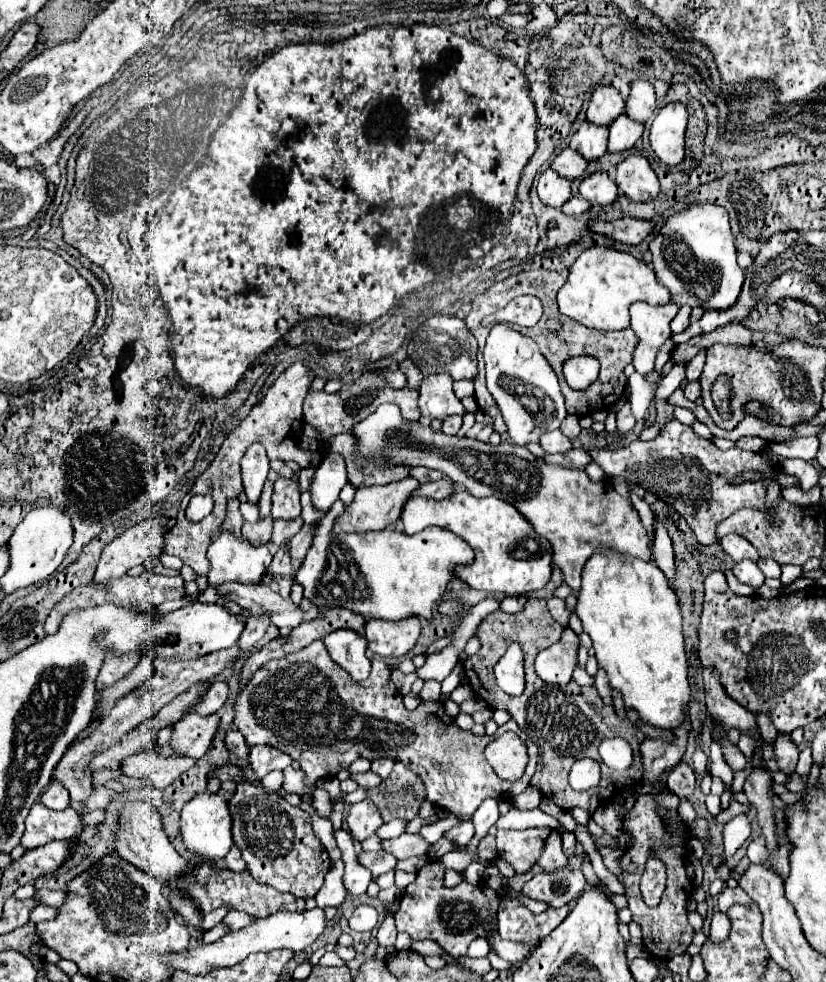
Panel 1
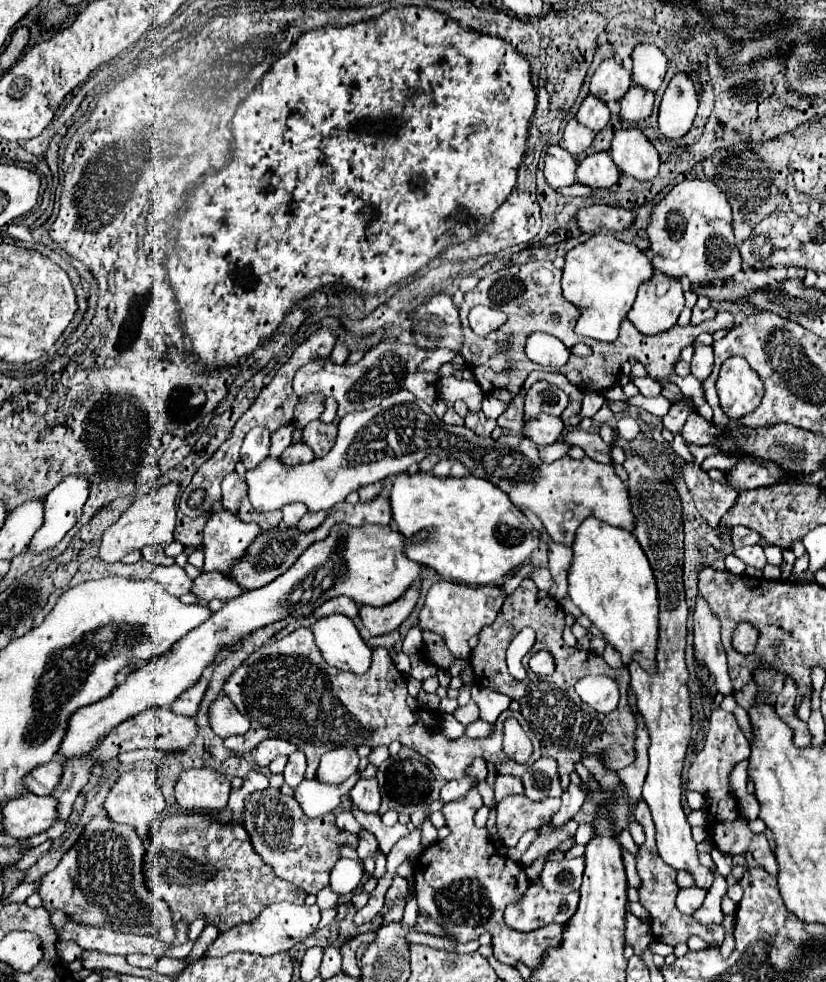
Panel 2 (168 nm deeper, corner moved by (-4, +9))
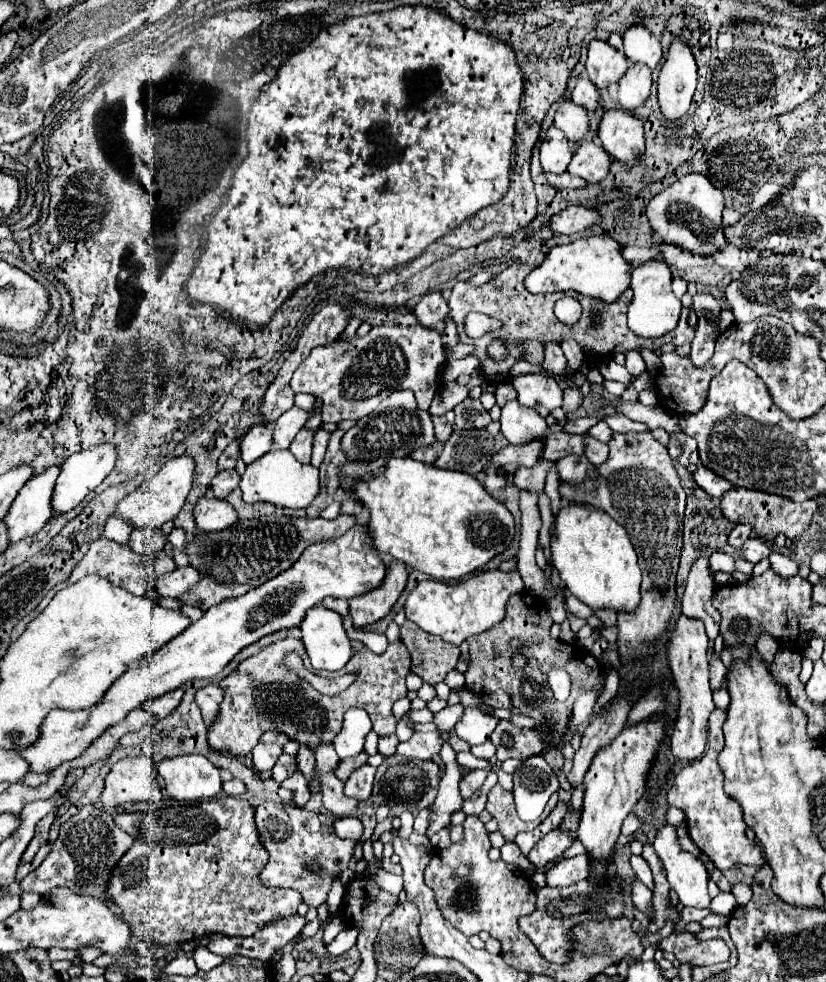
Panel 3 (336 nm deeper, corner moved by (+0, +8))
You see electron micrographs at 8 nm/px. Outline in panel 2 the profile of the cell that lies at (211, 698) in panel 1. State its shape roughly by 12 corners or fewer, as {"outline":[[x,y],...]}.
{"outline":[[208,679],[186,689],[172,711],[194,717],[200,709]]}

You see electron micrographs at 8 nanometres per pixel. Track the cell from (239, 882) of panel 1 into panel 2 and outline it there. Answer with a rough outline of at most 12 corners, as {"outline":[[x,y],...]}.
{"outline":[[158,819],[148,889],[220,931],[304,891],[254,857],[242,821]]}

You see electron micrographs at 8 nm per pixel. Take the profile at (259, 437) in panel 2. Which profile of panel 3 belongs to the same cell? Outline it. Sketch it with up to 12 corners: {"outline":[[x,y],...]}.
{"outline":[[266,424],[252,426],[242,440],[242,460],[258,460],[272,446]]}

